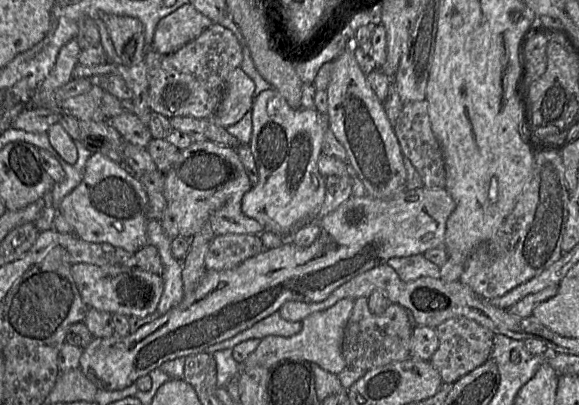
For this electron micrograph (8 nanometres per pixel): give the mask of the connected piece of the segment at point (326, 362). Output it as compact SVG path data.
M344 298L328 309L310 314L301 321L301 331L293 336L267 336L261 339L255 351L241 363L239 372L256 366L269 369L281 360L295 359L316 363L330 373L339 374L347 368L341 346L344 329L354 307L355 299L357 298Z

